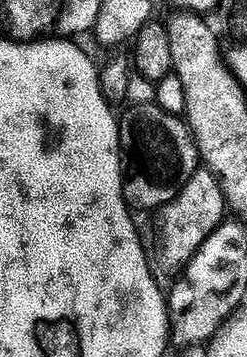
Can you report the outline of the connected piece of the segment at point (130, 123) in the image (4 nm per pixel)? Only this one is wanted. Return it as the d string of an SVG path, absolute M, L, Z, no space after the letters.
M146 106L128 109L120 119L120 149L124 160L124 200L129 208L140 211L163 209L180 196L180 190L201 166L200 149L192 128L181 116L166 113L161 107Z

